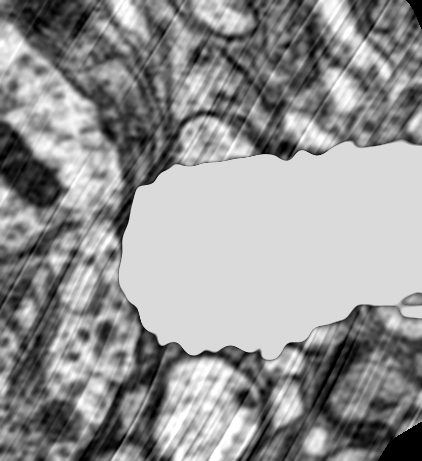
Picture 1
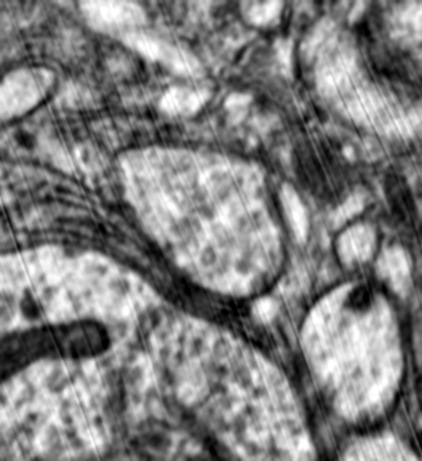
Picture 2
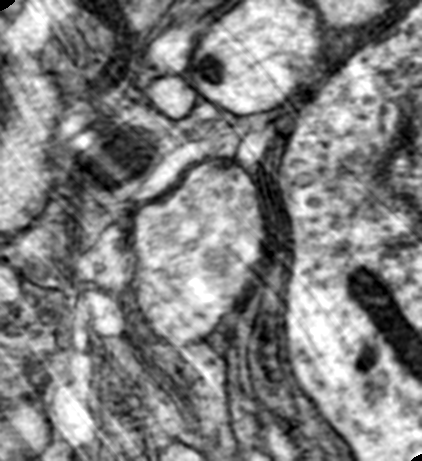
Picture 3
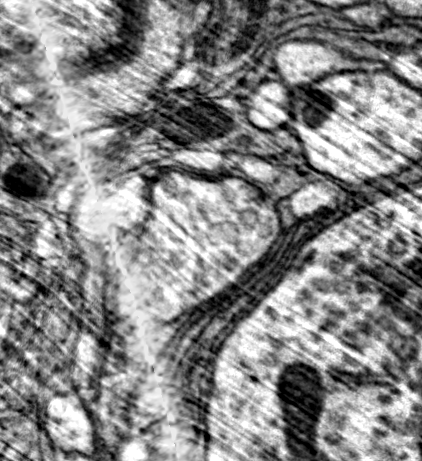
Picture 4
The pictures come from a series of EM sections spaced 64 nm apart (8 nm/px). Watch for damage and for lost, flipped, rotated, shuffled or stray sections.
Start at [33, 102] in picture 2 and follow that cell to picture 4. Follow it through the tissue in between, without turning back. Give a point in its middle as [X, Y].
[70, 429]

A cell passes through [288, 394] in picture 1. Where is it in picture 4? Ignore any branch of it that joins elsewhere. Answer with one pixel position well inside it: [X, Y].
[298, 63]

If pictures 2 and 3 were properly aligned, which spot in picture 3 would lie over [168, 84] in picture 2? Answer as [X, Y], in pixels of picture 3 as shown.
[95, 335]

